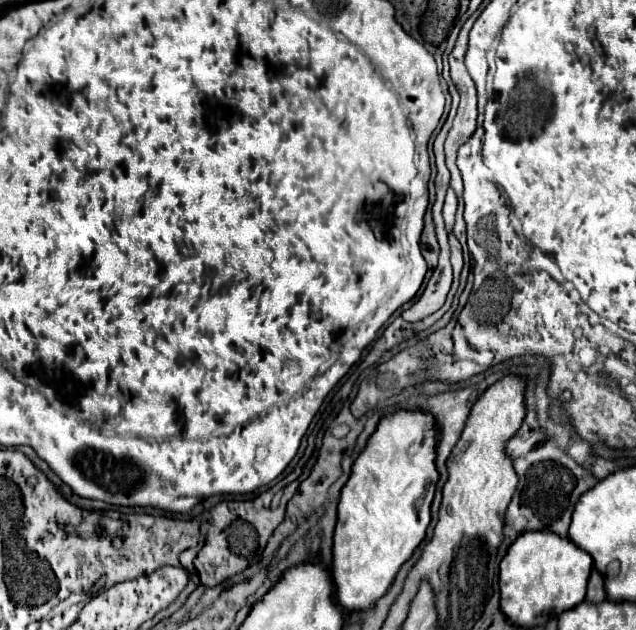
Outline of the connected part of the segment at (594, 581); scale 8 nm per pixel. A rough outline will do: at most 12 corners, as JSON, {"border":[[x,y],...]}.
{"border":[[591,571],[587,601],[607,599],[603,575]]}

